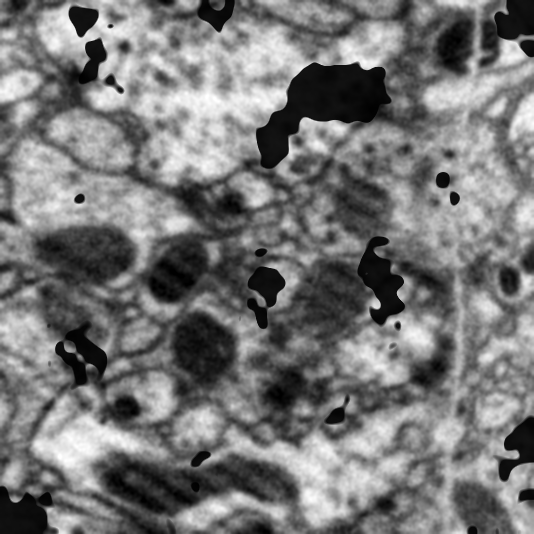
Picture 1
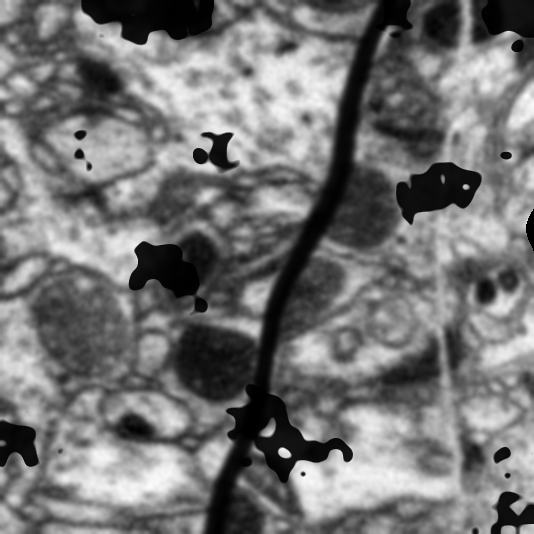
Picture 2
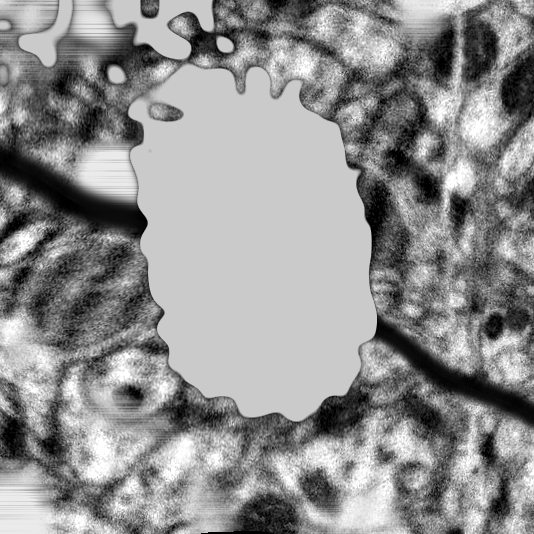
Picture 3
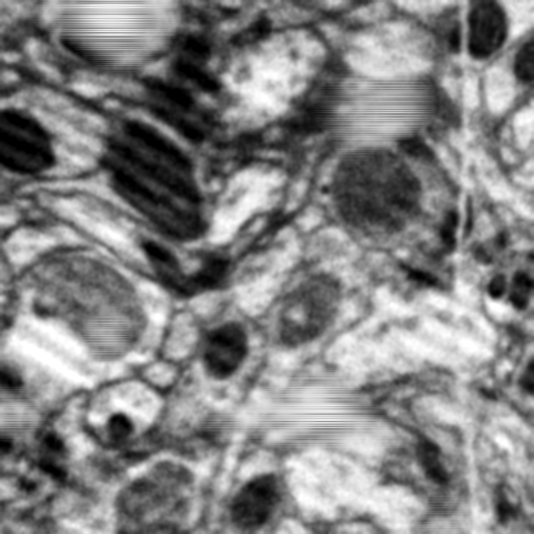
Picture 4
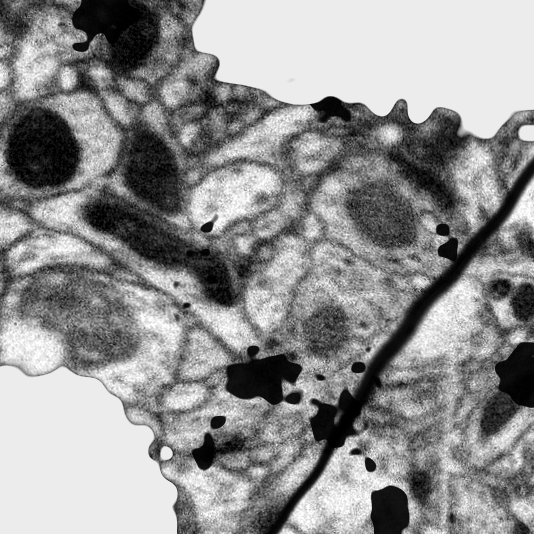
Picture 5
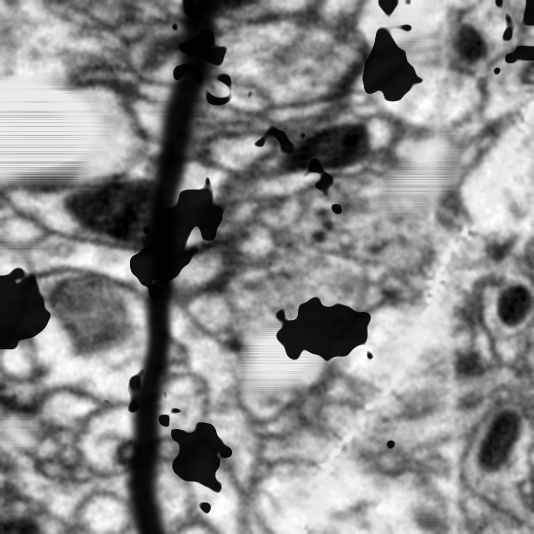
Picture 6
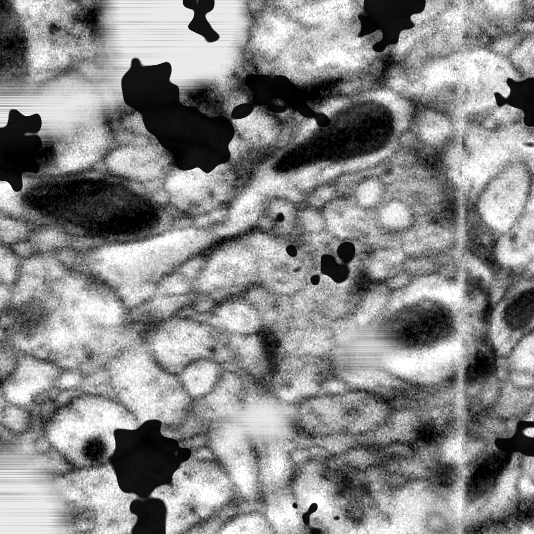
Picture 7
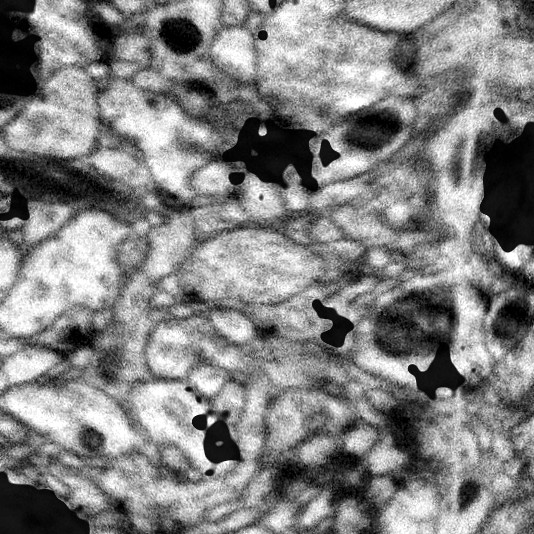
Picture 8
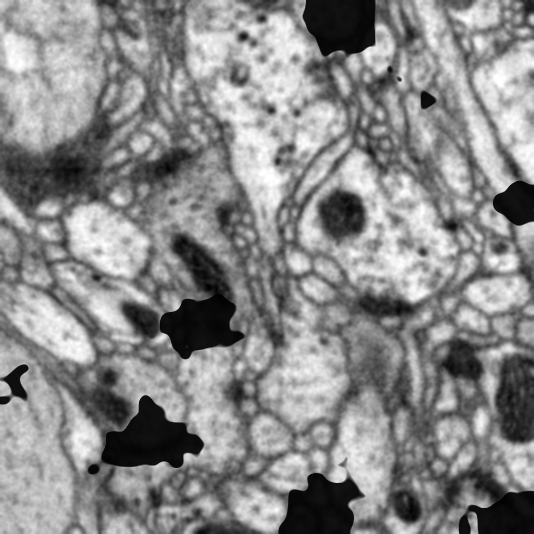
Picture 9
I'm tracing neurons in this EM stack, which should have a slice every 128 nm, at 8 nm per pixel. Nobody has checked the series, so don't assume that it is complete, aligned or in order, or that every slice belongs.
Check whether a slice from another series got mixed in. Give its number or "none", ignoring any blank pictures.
9

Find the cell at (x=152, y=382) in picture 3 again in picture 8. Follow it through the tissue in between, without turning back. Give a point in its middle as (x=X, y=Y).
(x=76, y=417)

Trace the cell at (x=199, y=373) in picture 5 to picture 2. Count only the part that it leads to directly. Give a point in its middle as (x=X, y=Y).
(x=152, y=350)

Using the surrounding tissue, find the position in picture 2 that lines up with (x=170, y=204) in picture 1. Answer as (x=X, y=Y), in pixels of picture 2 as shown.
(x=182, y=206)

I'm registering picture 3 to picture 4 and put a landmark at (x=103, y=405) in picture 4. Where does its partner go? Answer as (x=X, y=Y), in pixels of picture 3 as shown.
(x=97, y=386)

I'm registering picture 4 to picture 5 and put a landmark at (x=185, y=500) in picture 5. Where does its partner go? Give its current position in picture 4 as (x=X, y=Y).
(x=181, y=480)

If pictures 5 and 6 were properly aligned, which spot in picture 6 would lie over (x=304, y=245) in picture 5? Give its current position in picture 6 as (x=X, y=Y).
(x=270, y=245)

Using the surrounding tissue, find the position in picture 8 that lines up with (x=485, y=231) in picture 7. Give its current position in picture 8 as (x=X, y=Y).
(x=484, y=221)

